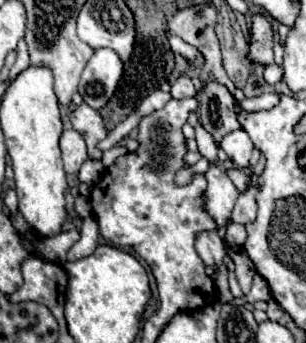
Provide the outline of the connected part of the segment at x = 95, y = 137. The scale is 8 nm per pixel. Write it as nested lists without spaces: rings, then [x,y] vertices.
[[[81,104],[71,112],[71,124],[77,132],[81,132],[81,136],[87,142],[87,150],[89,150],[89,158],[101,158],[101,152],[95,148],[95,144],[99,140],[103,140],[107,136],[107,128],[103,126],[103,118],[101,114],[91,108],[89,104]]]

